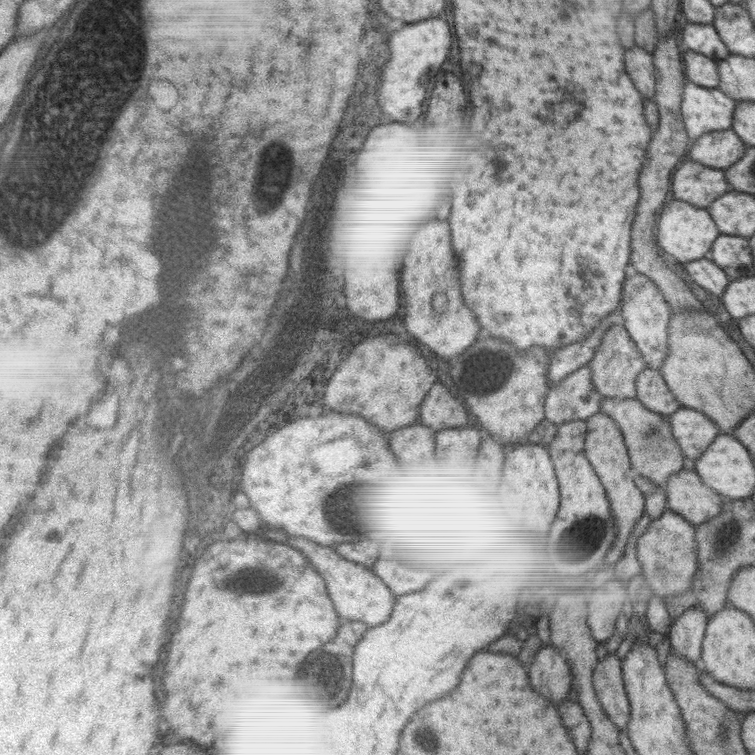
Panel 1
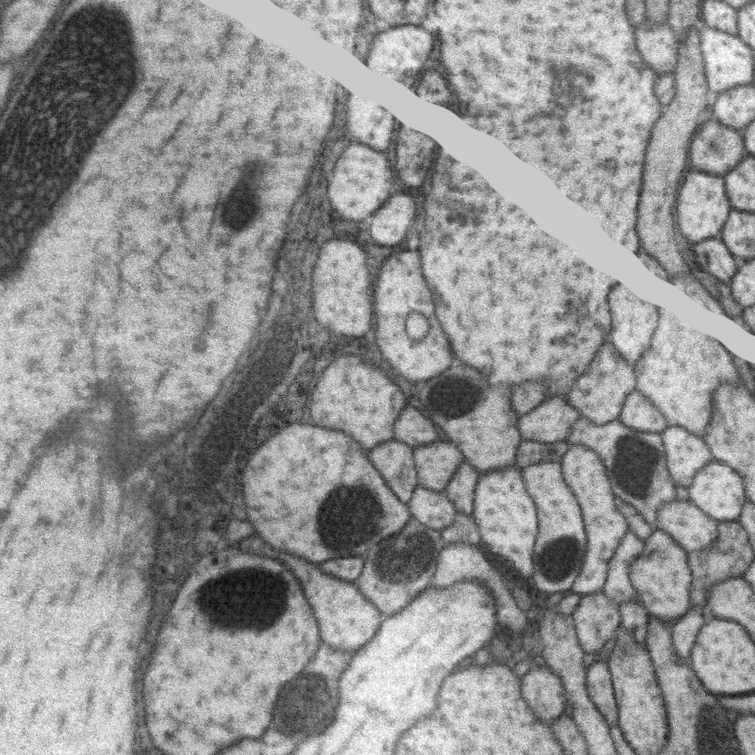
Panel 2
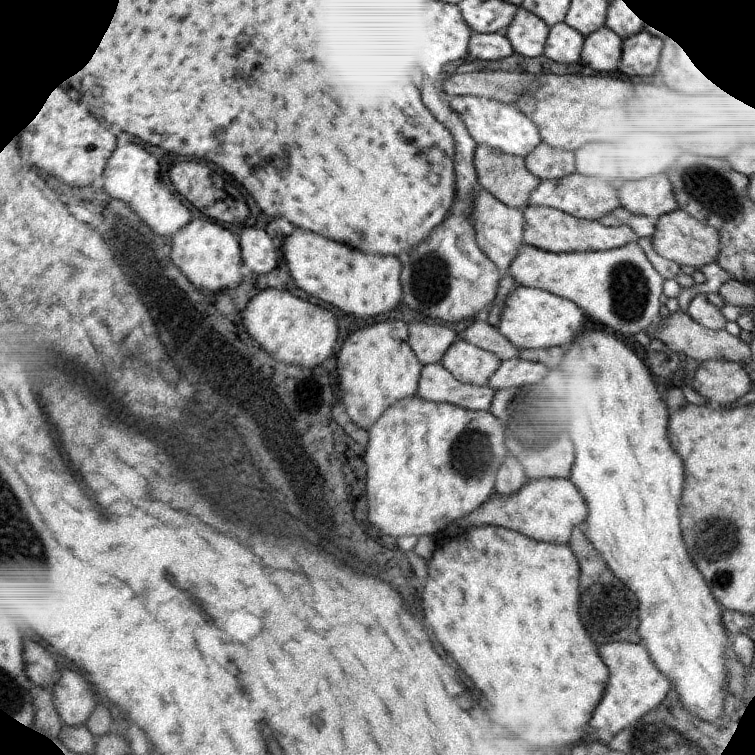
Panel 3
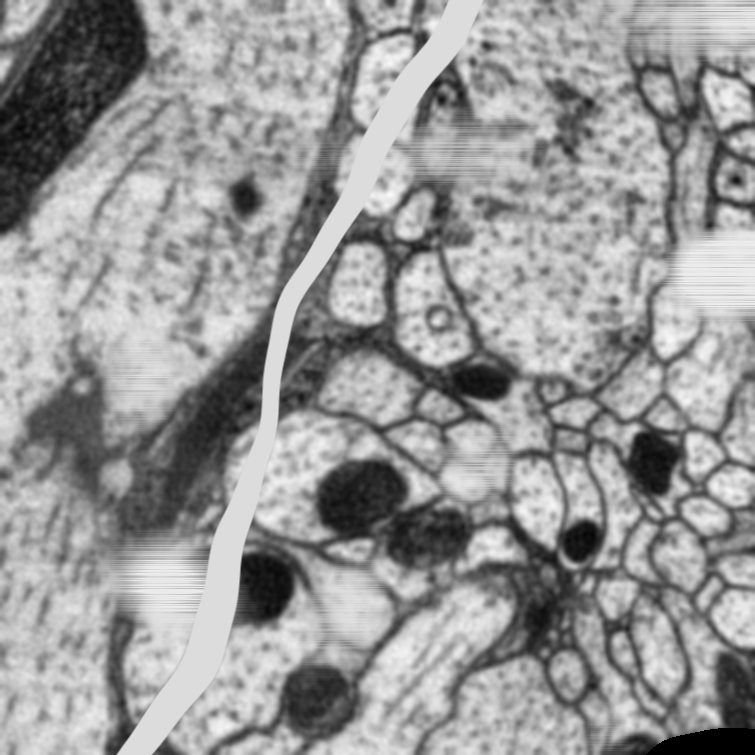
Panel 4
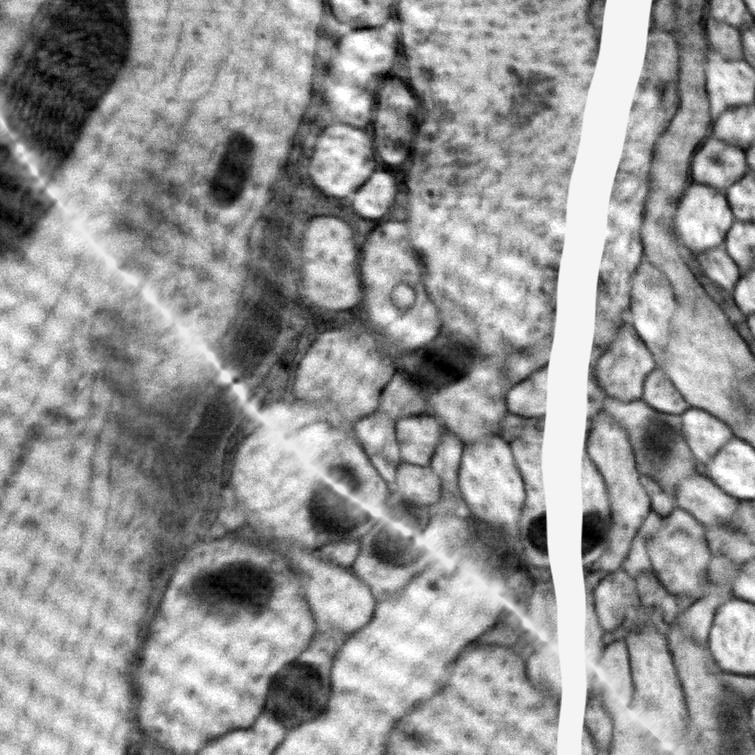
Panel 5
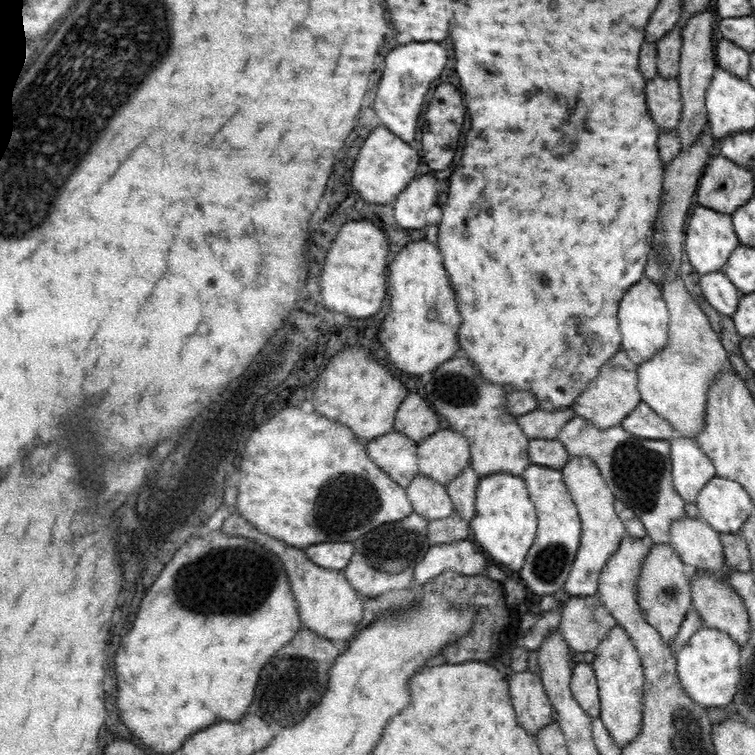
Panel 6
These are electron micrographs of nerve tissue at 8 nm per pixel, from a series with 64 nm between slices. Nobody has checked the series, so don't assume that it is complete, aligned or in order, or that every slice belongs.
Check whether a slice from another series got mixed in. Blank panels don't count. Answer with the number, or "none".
none

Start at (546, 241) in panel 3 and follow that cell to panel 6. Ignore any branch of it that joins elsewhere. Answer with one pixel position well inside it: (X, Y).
(603, 533)

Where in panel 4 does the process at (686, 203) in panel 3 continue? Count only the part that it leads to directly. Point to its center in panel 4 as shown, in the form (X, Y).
(750, 532)

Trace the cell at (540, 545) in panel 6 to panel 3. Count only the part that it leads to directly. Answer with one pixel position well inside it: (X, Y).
(617, 286)

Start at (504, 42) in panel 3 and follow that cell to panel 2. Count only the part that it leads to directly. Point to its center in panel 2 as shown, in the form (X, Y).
(715, 258)

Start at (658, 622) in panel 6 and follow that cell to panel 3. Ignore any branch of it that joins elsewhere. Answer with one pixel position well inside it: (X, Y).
(681, 236)

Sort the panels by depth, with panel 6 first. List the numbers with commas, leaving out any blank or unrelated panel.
6, 4, 2, 5, 1, 3

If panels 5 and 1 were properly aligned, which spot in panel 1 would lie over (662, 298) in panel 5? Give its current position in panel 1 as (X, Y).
(652, 301)

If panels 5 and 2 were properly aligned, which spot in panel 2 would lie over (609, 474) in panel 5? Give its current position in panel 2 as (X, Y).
(585, 496)

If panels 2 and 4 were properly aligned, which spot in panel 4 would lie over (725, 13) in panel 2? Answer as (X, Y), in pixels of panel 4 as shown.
(726, 57)

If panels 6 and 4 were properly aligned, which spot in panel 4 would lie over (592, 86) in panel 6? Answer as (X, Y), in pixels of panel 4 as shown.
(584, 81)

